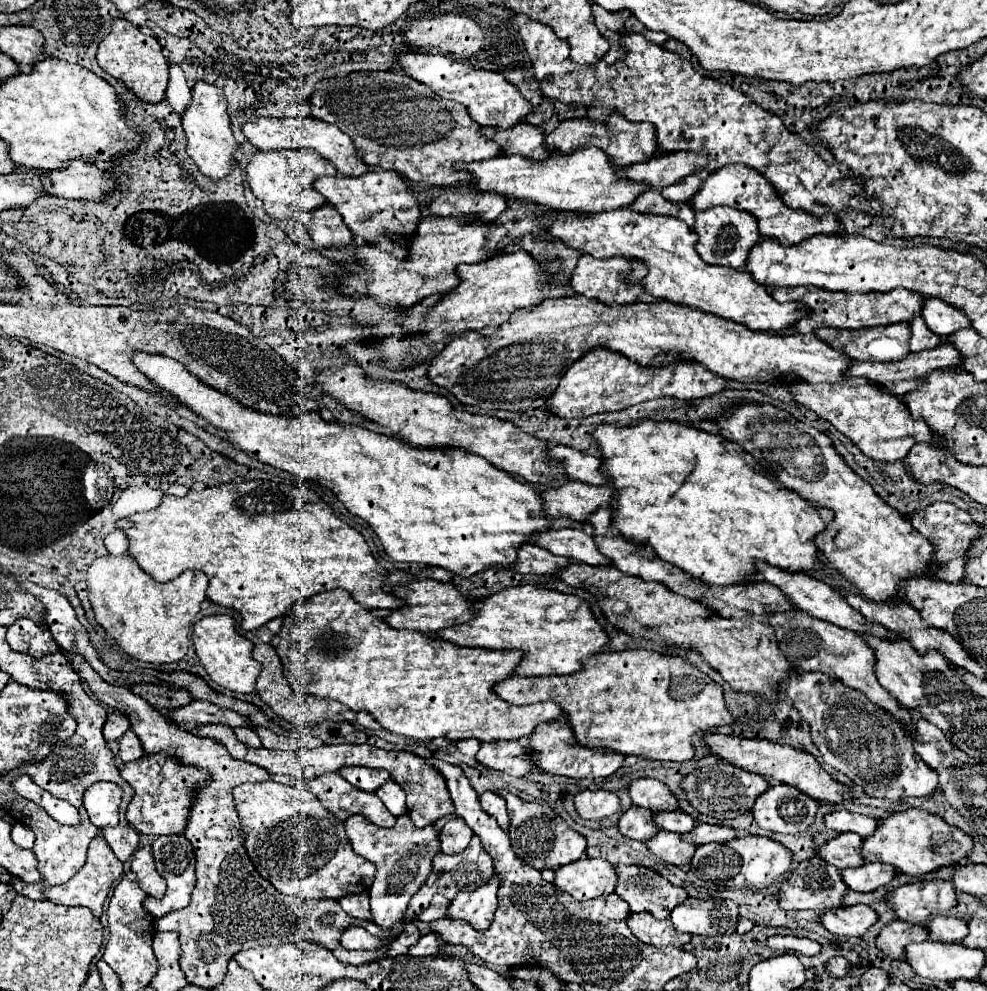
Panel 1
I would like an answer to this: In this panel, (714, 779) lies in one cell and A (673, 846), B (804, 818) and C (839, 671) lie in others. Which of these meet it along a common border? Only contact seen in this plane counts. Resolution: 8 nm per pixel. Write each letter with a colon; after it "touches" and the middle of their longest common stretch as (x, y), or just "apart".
A: apart
B: touches (758, 796)
C: apart

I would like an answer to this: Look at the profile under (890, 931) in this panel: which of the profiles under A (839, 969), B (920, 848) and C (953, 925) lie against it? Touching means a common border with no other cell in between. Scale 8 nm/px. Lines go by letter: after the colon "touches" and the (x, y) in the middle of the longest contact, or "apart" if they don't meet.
A: apart
B: apart
C: touches (928, 932)

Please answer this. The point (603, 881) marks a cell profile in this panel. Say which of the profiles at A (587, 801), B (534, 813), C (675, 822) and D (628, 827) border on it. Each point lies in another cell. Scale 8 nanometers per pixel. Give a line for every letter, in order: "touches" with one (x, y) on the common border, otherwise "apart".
A: apart
B: touches (570, 862)
C: apart
D: apart

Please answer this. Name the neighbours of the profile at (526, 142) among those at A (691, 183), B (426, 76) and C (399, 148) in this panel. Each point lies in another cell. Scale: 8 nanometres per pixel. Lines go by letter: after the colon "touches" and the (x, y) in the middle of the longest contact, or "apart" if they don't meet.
A: apart
B: touches (501, 127)
C: touches (490, 139)

